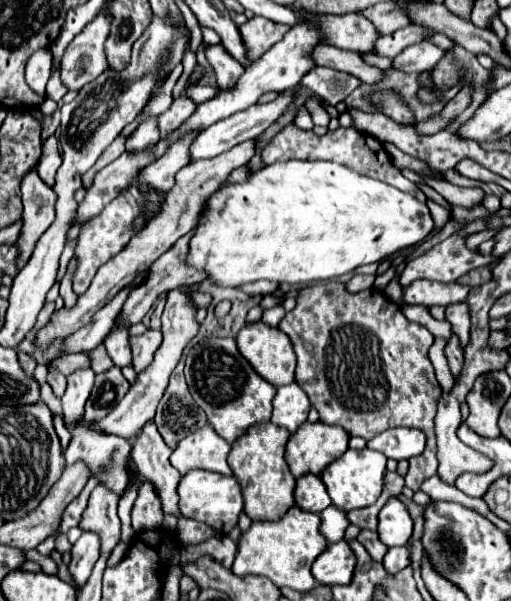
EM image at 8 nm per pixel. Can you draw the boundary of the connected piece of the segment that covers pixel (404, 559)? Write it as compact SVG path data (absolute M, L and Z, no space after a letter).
M392 547L392 549L388 549L382 565L384 565L384 569L386 569L388 573L398 573L398 571L402 571L404 567L410 565L408 549L406 549L406 547Z

